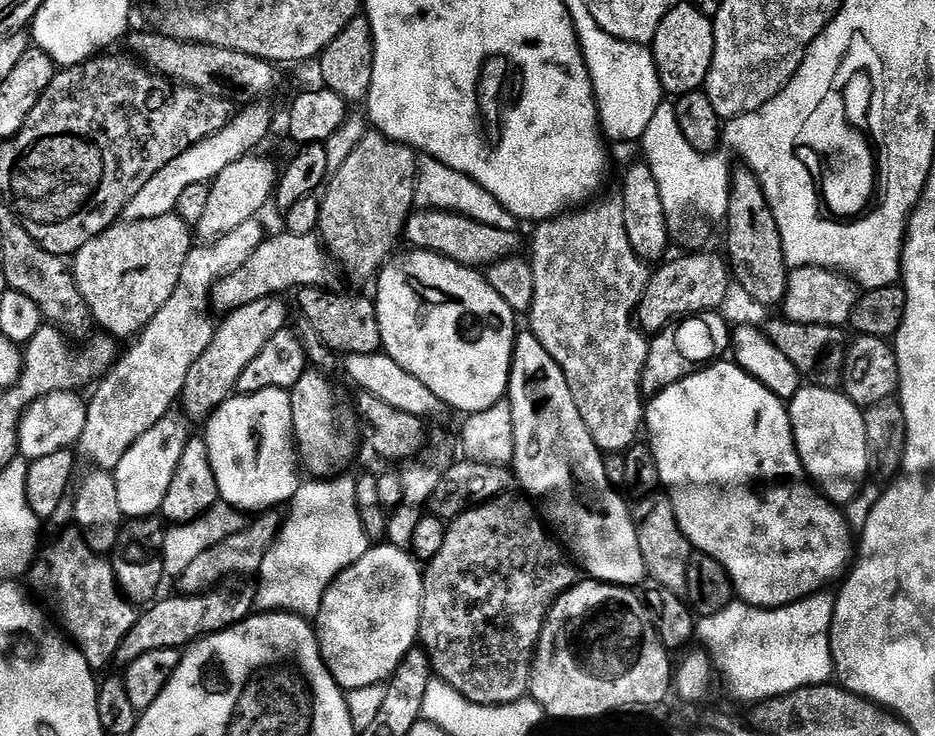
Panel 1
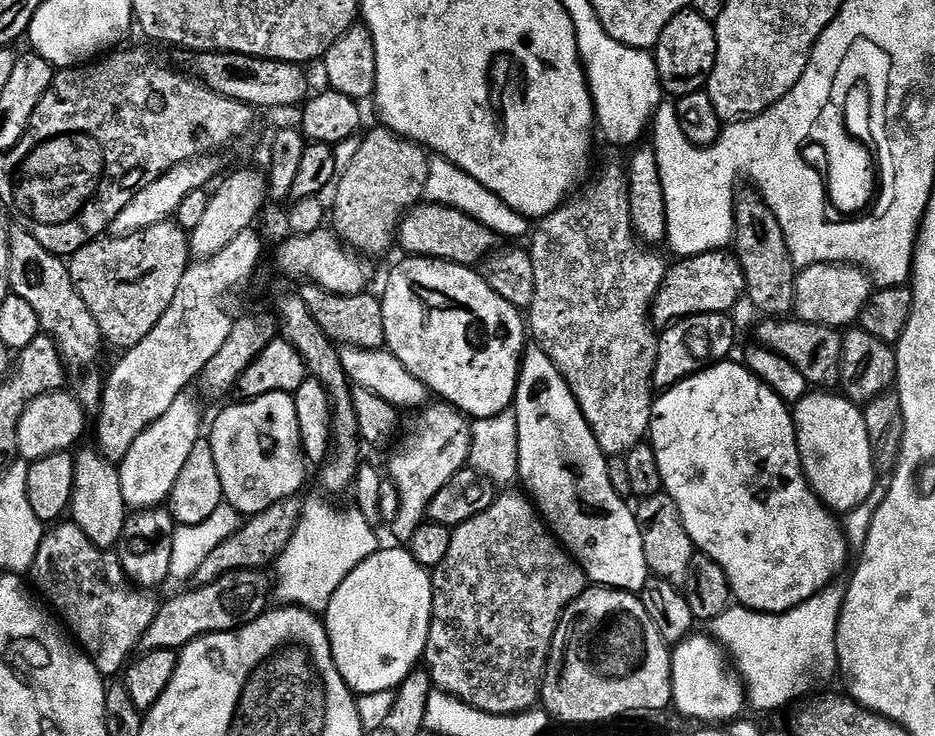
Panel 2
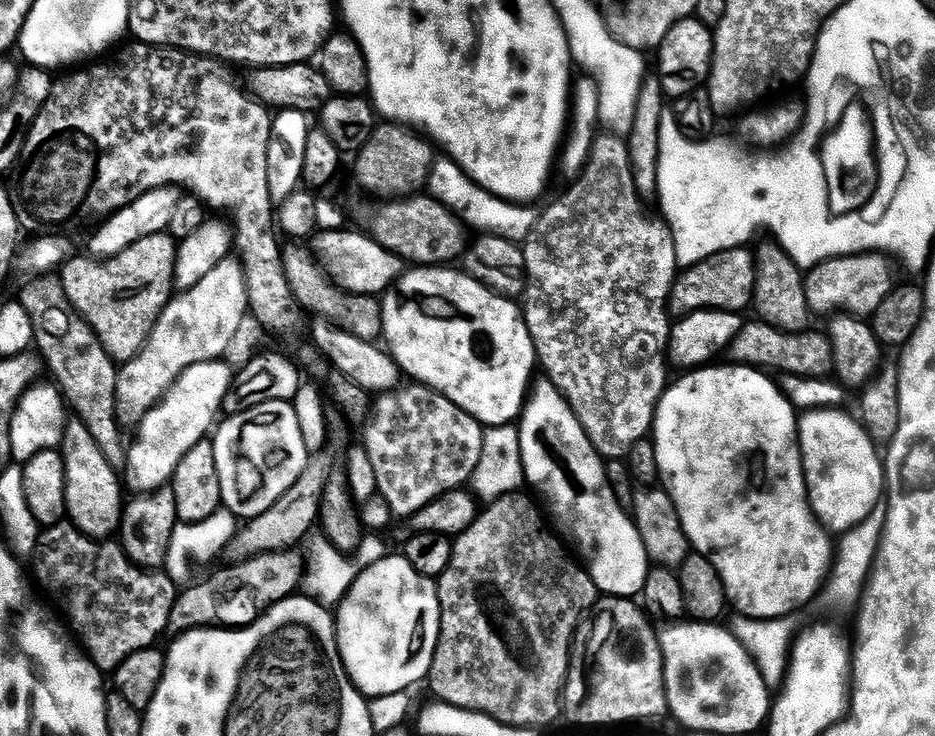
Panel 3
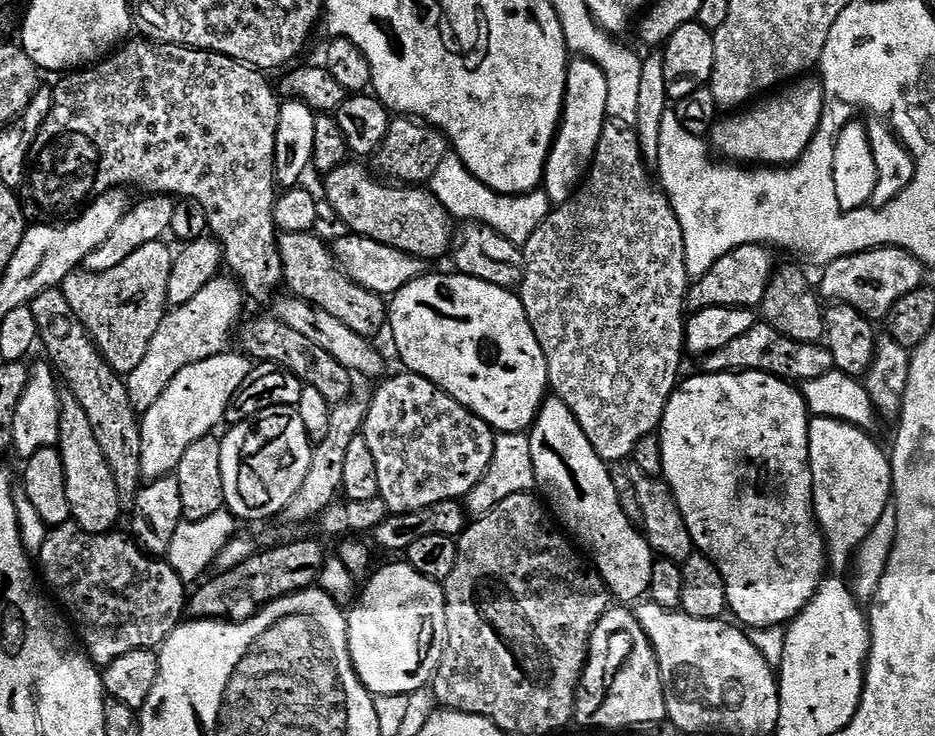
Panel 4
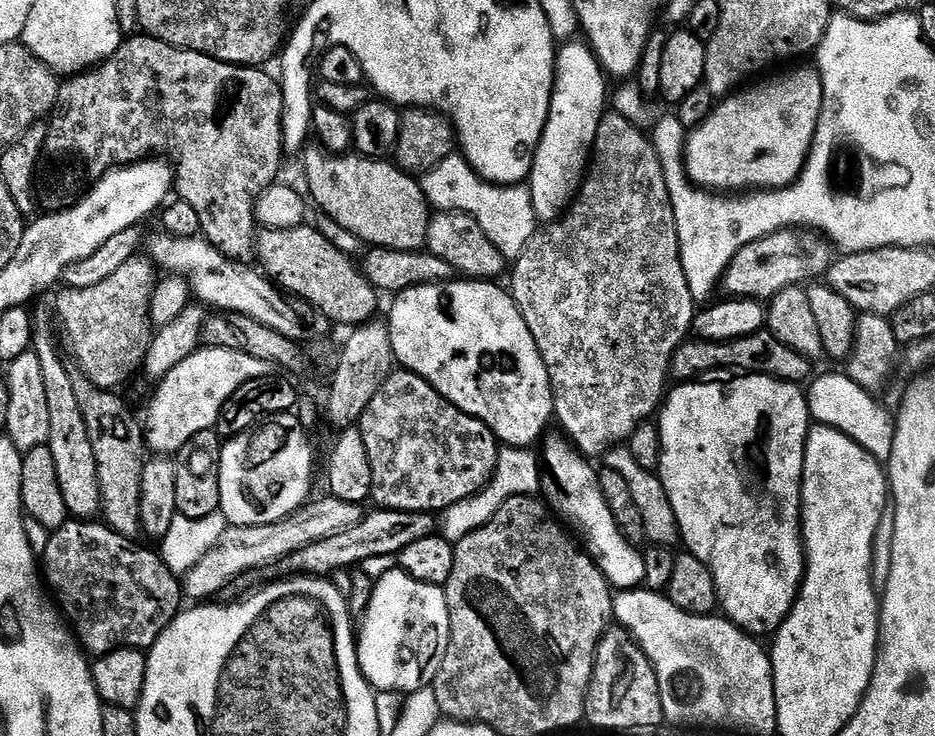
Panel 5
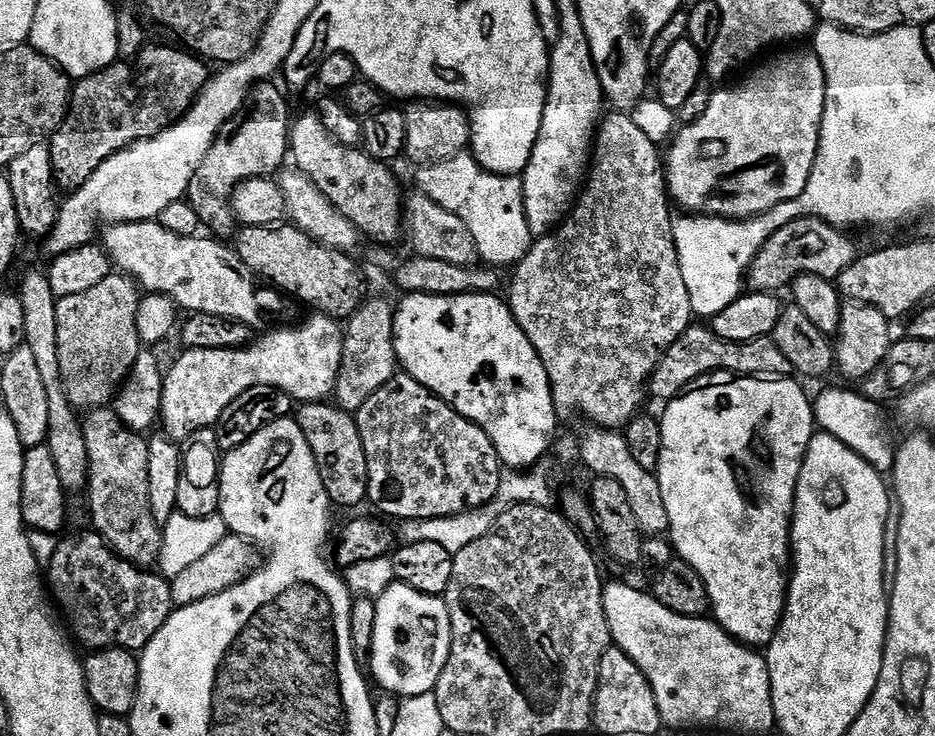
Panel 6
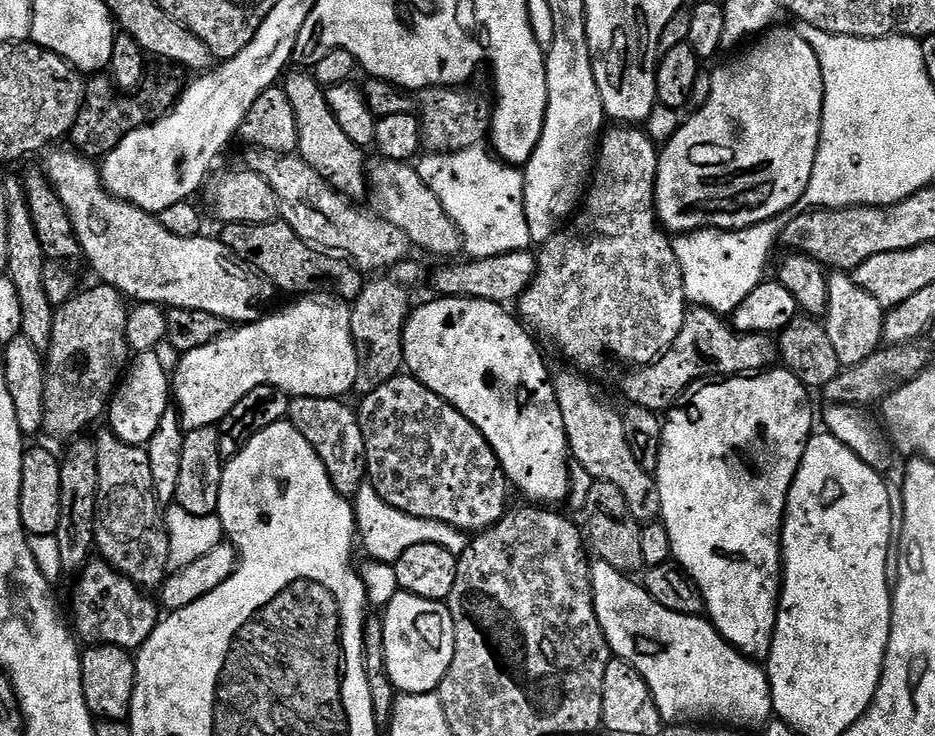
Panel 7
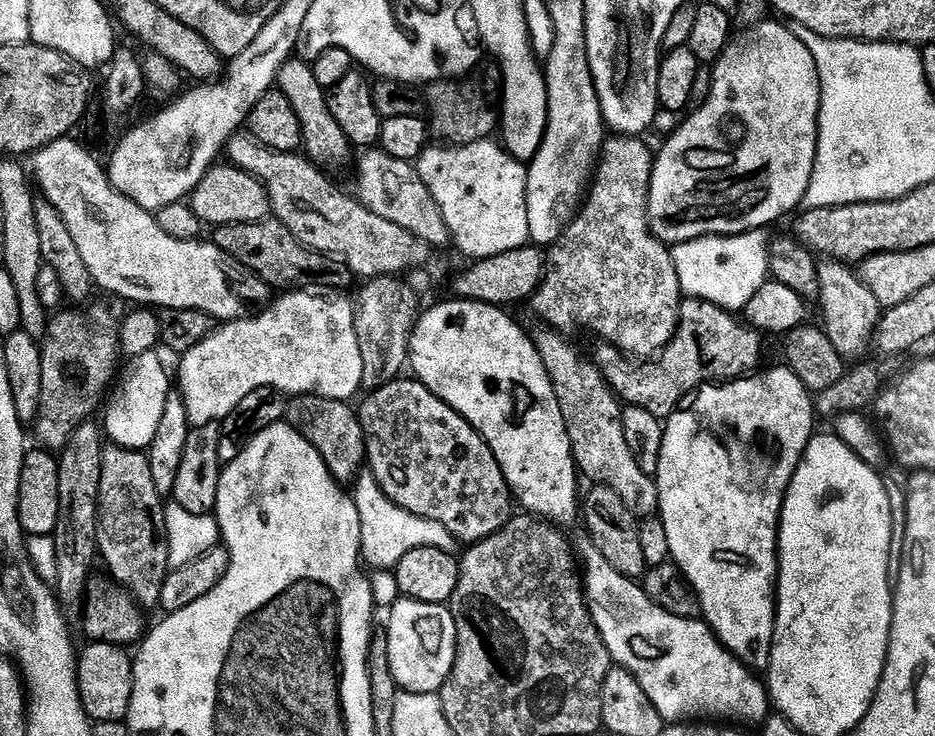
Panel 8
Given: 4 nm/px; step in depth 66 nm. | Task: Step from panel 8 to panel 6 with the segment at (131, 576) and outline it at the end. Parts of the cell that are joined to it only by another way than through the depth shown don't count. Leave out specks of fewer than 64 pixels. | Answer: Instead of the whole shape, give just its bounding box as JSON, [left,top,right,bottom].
[83,407,162,570]

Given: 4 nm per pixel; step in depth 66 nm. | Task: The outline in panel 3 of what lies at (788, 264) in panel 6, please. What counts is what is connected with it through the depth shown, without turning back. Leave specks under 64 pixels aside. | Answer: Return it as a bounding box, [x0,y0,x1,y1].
[670,247,756,314]

